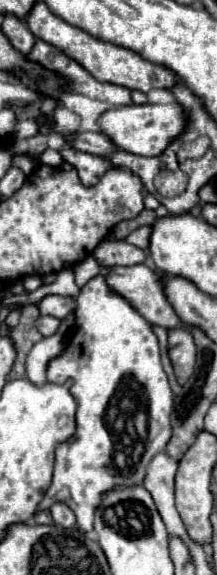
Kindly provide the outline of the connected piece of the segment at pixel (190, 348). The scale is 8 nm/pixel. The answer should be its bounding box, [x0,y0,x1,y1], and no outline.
[167,327,197,385]

